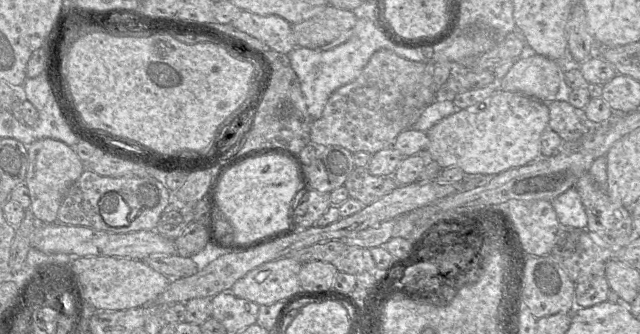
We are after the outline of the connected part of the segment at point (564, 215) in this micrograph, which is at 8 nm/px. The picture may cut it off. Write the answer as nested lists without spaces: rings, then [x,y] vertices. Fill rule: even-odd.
[[[574,186],[557,196],[551,203],[562,228],[586,229],[587,215]]]

